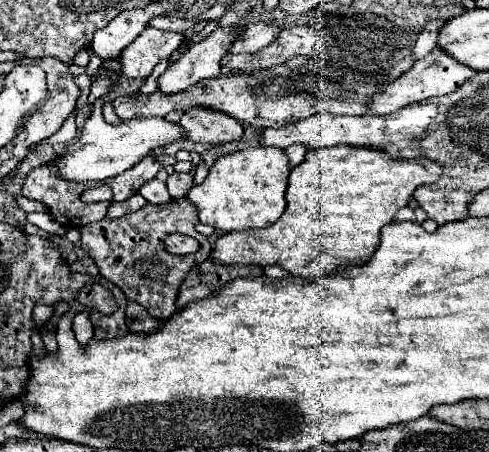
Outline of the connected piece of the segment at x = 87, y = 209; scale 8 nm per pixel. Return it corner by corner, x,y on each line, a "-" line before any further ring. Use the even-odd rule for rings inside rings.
36,167
24,181
22,185
22,195
28,199
36,199
42,201
44,205
48,205
54,221
58,221
60,225
68,225
68,229
78,229
80,225
88,225
92,221
100,221
106,217
106,209
110,207
110,201
102,201
102,203
84,203
80,199
82,191
88,187
96,187
98,183
88,183
88,185
64,185
64,181
56,181
56,177
52,177
48,173
48,167

